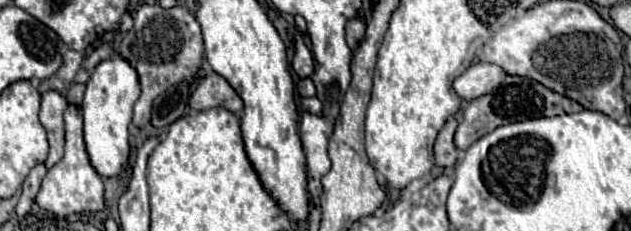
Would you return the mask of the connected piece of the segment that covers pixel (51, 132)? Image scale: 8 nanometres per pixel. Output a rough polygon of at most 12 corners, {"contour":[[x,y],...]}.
{"contour":[[57,90],[41,96],[39,120],[49,136],[47,168],[63,158],[63,112]]}

